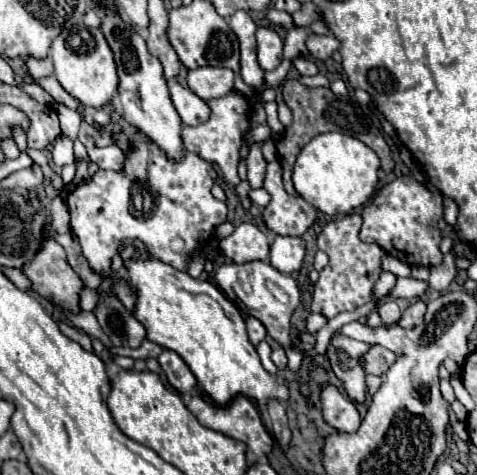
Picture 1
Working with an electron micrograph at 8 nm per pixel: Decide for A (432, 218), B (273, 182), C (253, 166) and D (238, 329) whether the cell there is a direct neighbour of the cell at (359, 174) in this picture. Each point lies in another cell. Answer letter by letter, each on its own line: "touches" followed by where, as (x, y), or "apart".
A: touches (368, 200)
B: touches (308, 202)
C: apart
D: apart

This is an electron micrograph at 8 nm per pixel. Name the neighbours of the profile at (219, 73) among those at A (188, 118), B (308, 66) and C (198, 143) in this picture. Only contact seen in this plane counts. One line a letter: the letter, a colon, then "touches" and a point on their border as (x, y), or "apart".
A: touches (197, 94)
B: apart
C: touches (220, 96)

